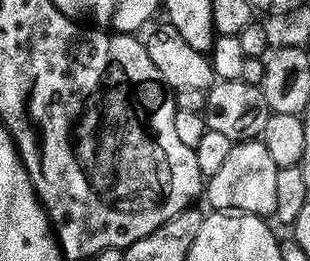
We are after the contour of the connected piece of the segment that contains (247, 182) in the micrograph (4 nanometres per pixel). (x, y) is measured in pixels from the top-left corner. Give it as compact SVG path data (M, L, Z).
M262 140L238 142L232 145L230 153L222 163L218 172L207 175L206 185L202 194L216 212L235 212L238 214L257 214L259 218L267 219L275 215L276 178L280 167L274 164L270 151Z

